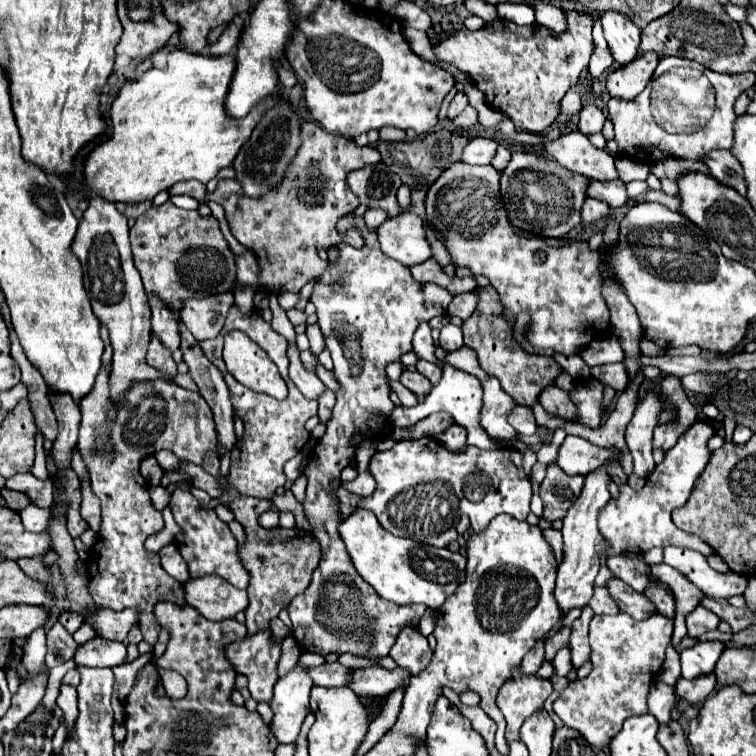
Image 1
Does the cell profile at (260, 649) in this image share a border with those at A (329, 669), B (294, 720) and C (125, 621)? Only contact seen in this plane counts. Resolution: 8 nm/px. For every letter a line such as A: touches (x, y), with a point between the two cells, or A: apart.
A: apart
B: touches (272, 690)
C: apart

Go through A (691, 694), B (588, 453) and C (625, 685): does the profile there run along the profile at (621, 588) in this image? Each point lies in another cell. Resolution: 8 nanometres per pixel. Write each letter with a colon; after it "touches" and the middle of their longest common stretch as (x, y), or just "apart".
A: apart
B: apart
C: touches (634, 618)

